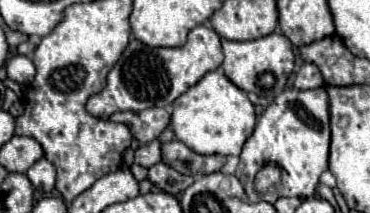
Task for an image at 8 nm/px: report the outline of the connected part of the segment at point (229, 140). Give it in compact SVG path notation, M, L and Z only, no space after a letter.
M223 71L207 73L197 85L193 85L173 103L171 129L175 137L189 149L195 149L195 153L203 155L239 155L247 137L251 137L255 123L255 107L249 101L247 93L231 83Z

